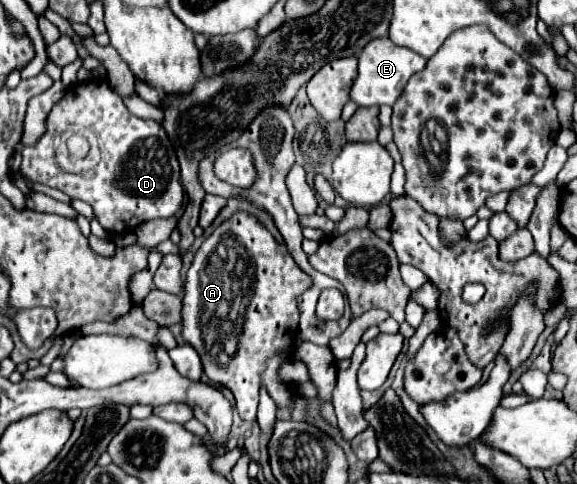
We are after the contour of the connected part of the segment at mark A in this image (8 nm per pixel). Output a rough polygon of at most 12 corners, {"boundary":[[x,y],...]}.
{"boundary":[[246,211],[186,273],[182,335],[256,419],[312,277]]}

